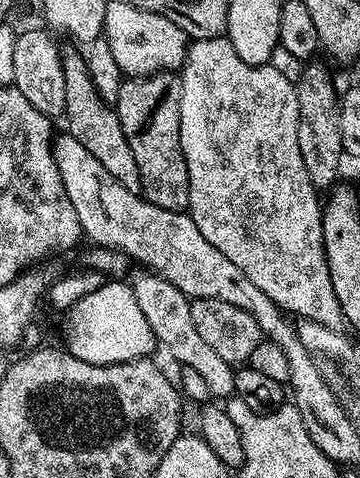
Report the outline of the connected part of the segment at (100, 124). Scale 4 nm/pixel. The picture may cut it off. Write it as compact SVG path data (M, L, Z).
M64 47L60 51L60 56L65 74L66 106L63 120L67 122L66 131L91 155L95 156L99 163L129 192L139 194L142 188L133 150L129 147L128 139L125 138L125 132L121 128L120 119L117 118L115 110L103 101L96 90L92 78L90 78L90 72L88 72L84 53L81 50L79 52L73 48Z

